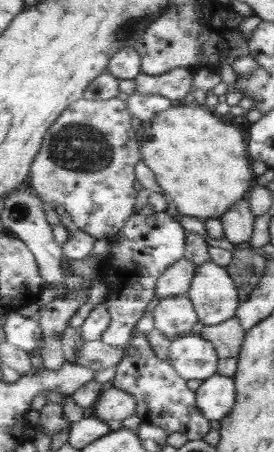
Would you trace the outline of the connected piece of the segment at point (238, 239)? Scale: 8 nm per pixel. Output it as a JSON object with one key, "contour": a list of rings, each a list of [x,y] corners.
{"contour":[[[244,198],[240,200],[230,212],[226,212],[221,219],[224,236],[234,246],[238,243],[250,243],[254,235],[255,213],[251,210],[251,203]]]}

